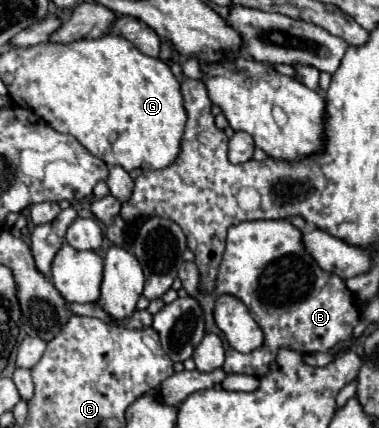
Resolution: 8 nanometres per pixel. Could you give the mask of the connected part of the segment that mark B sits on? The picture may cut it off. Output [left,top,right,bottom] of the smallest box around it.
[178,220,360,376]

